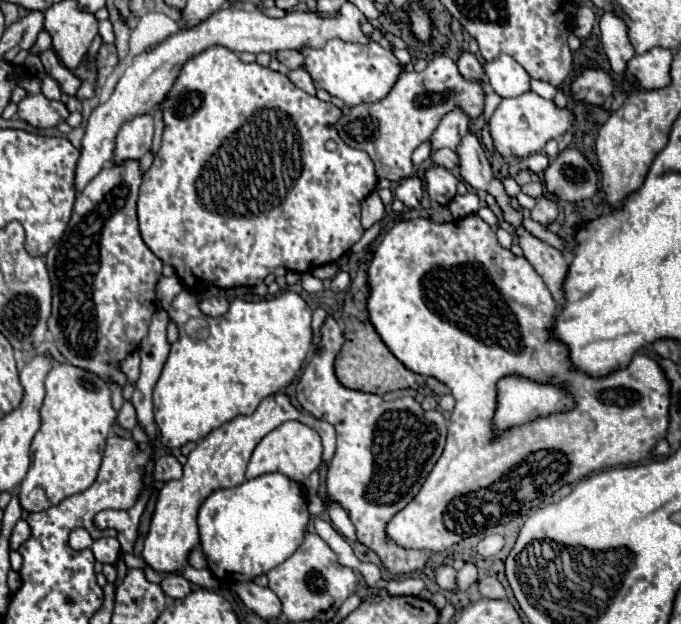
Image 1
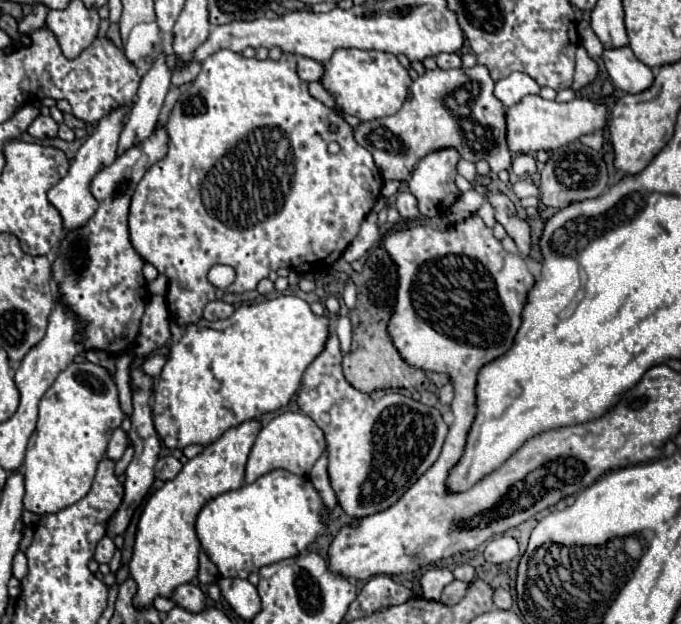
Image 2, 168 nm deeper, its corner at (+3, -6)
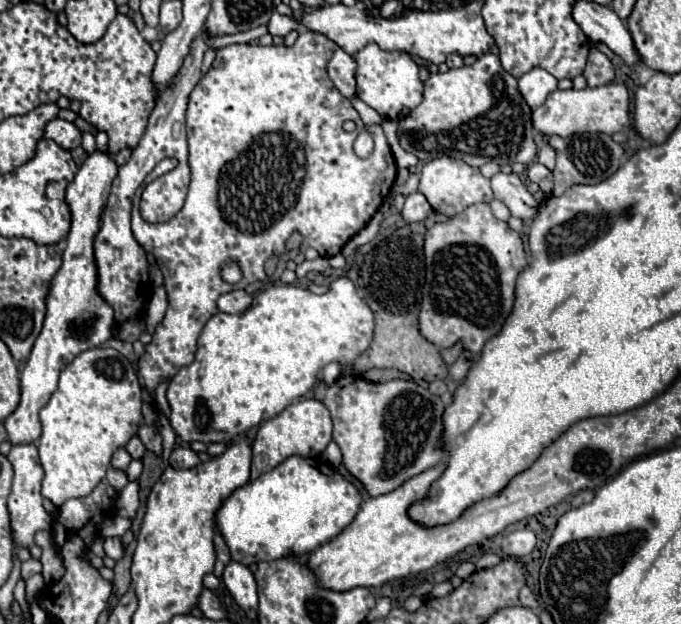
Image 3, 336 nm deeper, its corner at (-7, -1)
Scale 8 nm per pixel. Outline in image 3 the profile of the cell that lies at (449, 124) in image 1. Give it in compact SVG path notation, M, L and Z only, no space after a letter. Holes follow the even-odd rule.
M438 157L438 159L424 163L418 191L428 199L428 203L432 205L436 213L446 215L446 217L458 215L474 203L482 203L482 201L490 203L494 199L492 189L490 189L490 179L486 179L478 167L466 165L464 161L458 161L452 157Z

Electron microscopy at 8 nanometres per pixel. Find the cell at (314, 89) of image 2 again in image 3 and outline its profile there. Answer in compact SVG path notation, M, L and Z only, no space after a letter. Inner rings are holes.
M354 99L352 101L352 105L356 107L356 111L360 113L360 117L362 117L362 121L366 123L366 125L380 125L382 121L384 121L384 117L380 117L372 107L368 107L364 101L360 101L360 99Z

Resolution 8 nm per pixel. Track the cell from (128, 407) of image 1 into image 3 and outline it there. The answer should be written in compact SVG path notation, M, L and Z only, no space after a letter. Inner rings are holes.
M118 449L118 451L114 453L114 457L112 457L112 467L124 471L124 469L130 465L130 461L132 461L132 457L128 455L128 451L126 451L126 449Z

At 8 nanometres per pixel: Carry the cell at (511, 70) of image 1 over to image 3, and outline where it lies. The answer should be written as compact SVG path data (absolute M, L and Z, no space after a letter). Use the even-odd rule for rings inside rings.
M538 67L518 79L518 89L532 109L540 107L546 101L546 97L552 91L556 91L556 87L558 87L558 79L550 75L546 69L538 69Z

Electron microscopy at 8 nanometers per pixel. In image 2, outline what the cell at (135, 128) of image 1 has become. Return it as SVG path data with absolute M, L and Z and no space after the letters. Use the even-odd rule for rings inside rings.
M160 54L146 76L140 80L138 96L120 134L118 154L124 154L128 148L144 142L154 132L162 100L170 90L170 76L172 72L164 64L164 54Z

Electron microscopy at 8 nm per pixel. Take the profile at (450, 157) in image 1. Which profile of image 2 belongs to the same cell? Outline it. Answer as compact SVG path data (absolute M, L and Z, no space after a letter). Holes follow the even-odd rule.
M460 160L458 162L458 166L456 166L456 172L460 174L460 176L464 176L468 182L476 182L476 168L474 168L474 164L472 162L468 162L468 160Z

